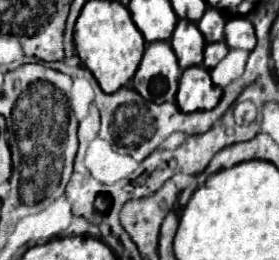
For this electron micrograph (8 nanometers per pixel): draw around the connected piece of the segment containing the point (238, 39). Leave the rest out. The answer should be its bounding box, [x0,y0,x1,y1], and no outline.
[224,18,256,50]

